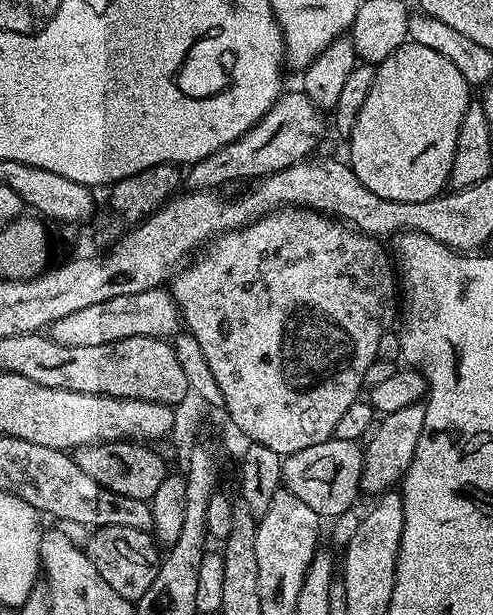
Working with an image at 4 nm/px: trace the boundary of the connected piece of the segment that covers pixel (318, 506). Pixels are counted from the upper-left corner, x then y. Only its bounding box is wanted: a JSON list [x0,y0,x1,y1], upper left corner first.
[281,438,363,520]

